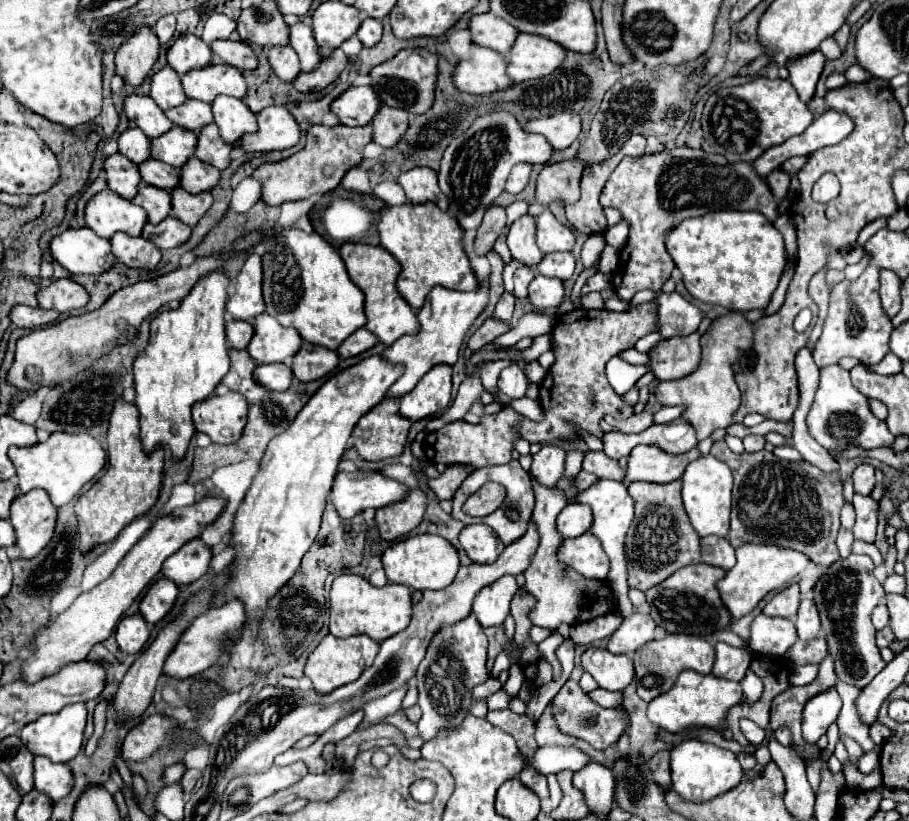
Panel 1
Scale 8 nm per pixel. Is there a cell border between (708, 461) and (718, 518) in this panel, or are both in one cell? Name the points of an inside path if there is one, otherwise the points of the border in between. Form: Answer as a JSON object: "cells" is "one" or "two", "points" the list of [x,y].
{"cells":"one","points":[[713,490]]}

